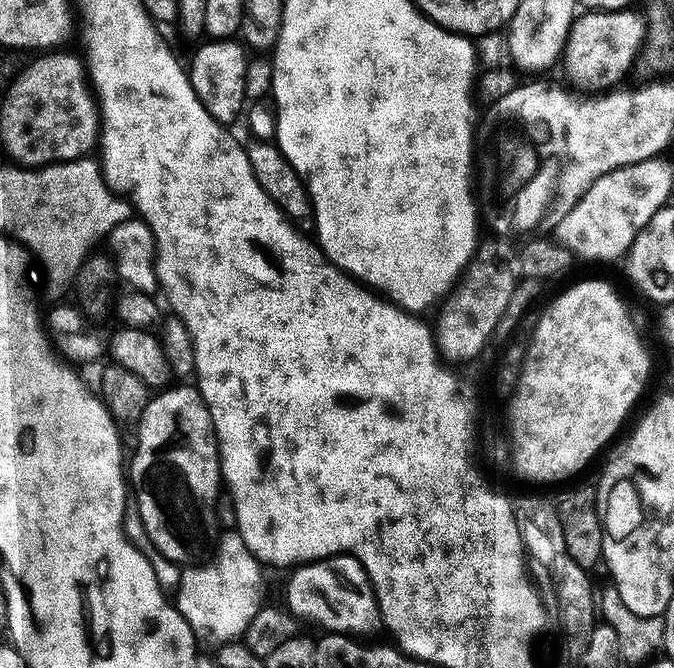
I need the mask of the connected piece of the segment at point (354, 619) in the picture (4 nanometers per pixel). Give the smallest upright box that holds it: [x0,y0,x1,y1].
[283,554,378,634]

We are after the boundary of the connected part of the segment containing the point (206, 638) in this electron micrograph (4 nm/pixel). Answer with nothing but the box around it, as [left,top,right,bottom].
[174,529,262,646]

